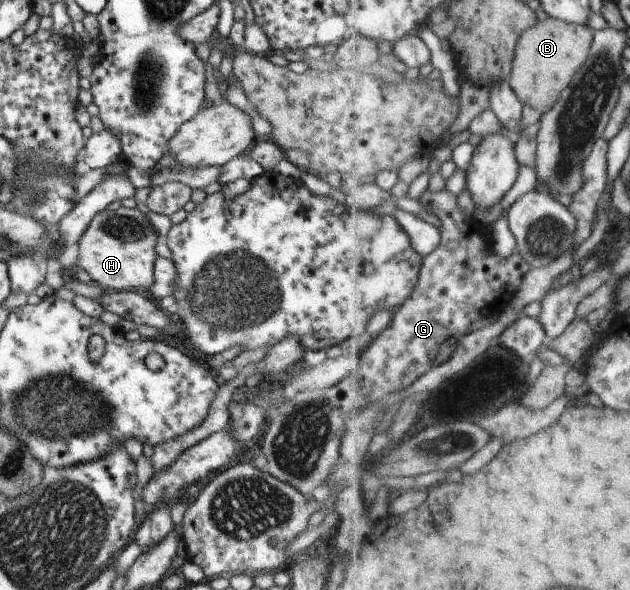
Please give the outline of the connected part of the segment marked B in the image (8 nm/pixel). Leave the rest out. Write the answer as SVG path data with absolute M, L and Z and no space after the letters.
M549 16L536 23L534 28L522 32L516 44L509 83L523 104L540 111L542 114L554 108L562 92L570 86L574 76L589 60L593 48L595 30L582 24L572 24Z

